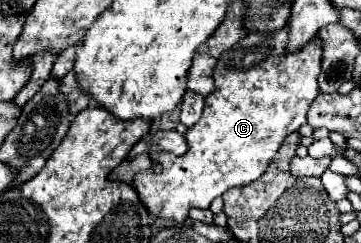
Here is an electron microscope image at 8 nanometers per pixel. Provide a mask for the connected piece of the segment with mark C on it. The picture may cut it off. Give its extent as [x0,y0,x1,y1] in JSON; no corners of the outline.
[133,27,321,223]

